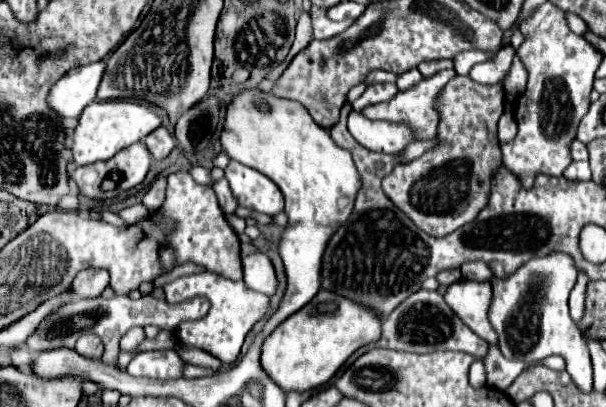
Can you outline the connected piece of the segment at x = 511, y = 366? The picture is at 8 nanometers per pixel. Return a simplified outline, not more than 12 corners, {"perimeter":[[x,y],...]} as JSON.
{"perimeter":[[497,345],[483,357],[487,385],[505,391],[525,363],[505,359]]}

